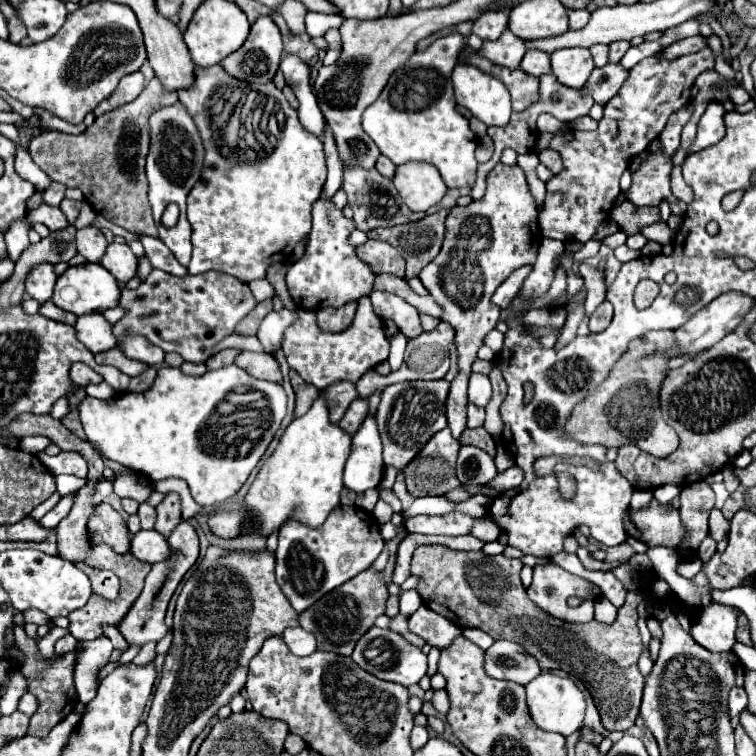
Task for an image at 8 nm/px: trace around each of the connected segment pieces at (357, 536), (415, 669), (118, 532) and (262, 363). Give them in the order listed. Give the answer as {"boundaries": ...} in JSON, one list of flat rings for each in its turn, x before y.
{"boundaries":[[[354,506,334,508,326,522,316,530,302,526,296,520,288,520,278,536,276,582,294,610,302,612,330,590,368,570,382,550,384,540,380,538,380,524,370,512,356,510]],[[372,626,356,644,352,656,350,656,360,668,364,668,366,672,374,674,380,680,386,682,396,682,402,686,412,686,416,684,424,674,426,674,426,656,422,654,420,648,412,646,410,642,406,642,400,634,390,632,386,628,376,628]],[[106,502,98,504,88,520,88,538,92,544,108,544,114,552,130,552,130,532,122,516]],[[242,352,236,358,236,366,246,370,254,378,270,380,270,382,282,382,280,364,272,354,256,354,256,352]]]}

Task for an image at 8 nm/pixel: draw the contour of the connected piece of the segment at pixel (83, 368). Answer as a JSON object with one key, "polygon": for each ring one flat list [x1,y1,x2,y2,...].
{"polygon":[[80,362,72,366,72,370,70,370,70,378,72,378,76,384,80,384,80,386,100,384,100,382,102,382,102,376,100,376,100,374,96,374,90,366,80,364]]}

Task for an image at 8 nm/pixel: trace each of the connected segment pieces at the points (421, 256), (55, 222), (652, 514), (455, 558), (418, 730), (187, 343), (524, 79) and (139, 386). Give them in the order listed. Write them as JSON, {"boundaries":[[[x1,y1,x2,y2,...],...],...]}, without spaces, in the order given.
{"boundaries":[[[442,208,418,222,390,228,374,228,366,234,368,238,392,244,406,260,406,278,414,278,440,252,444,240,444,220,448,212,450,210]],[[40,204,36,210,32,210,28,214,28,222,30,222,30,226,36,224,36,222,42,222,50,230,64,230,68,226,68,220,66,220,64,212,56,206,48,206,48,204]],[[652,498,650,506,628,510,624,515,624,528,629,537,632,537,650,548,654,546,680,546,686,538,684,524,680,526,678,508,672,504,660,504]],[[418,546,412,556,412,574,420,578,416,592,420,594,422,602,438,612,440,616,448,618,460,628,478,628,486,634,490,634,494,640,512,640,520,644,530,656,534,656,542,670,564,670,570,676,584,682,584,686,590,690,596,708,602,718,602,726,608,732,624,732,634,726,634,720,640,710,642,702,642,690,644,690,644,678,638,672,638,658,642,652,640,634,638,634,638,604,644,602,642,592,634,590,628,592,624,604,618,608,618,618,614,624,600,624,596,620,588,624,568,624,560,622,558,618,552,618,550,614,544,614,526,594,522,582,520,582,520,570,522,562,516,558,508,558,504,554,488,556,482,550,478,552,456,552,456,550,444,550,444,546]],[[414,726,412,728,412,736,410,736,410,746,412,750,422,748,428,742,428,730,424,726]],[[152,270,138,290,122,288,120,304,128,308,128,314,114,324,116,338,130,330,146,336,164,352,178,352,186,362,206,362,216,342,234,332,234,326,256,306,256,300,248,284,230,274,172,276,162,270]],[[472,56,470,64,478,66,480,70,484,70,504,82,504,86,508,88,508,92,512,96,514,112,526,110,532,102,536,102,536,98,538,98,538,78,536,76,524,74,522,70,510,70,504,66,496,66,482,56]],[[150,366,150,368,146,368,140,376,134,376,134,378,130,380,130,386,128,386,128,390,126,390,126,392,142,394,142,392,146,392,146,390,150,390,150,388,152,388,154,378,156,378,156,368,154,368,154,366]]]}

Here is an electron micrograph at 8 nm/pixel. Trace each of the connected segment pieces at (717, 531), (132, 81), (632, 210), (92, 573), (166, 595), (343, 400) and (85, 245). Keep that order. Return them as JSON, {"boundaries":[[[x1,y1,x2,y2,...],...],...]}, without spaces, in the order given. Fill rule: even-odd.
{"boundaries":[[[714,508,712,514,710,514,710,532,708,532,708,534,710,534,716,542,720,542,720,540,726,536,728,528,730,528,730,522,722,516,722,512,720,512,718,508]],[[132,72,132,74,124,76,124,80,118,84,118,88,112,92,112,96,96,106,94,114,102,116,104,112,110,112,110,110,114,110,118,106,124,106,124,104,132,102,142,92,142,88,144,88,142,72]],[[624,202,620,206,616,206,612,210,612,218,616,220,616,224,622,228,622,232,626,232,628,236,632,234,638,234,644,226,650,226,650,224,656,224,660,220,660,212,654,210,654,208,636,208,634,204,630,202],[650,212,656,212,654,216,650,216]],[[76,564,80,570,84,570,92,582,92,590,100,596,106,598,116,598,118,596,118,576,112,572,104,572,104,570,96,570,90,568,88,564]],[[182,520,176,526,176,530,172,532,172,536,168,538,168,544,170,544,170,556,164,562,158,562,158,564,152,566,150,574,146,576,146,586,144,586,142,594,138,596,138,600,132,604,128,614,116,626,130,646,144,645,149,641,158,642,158,640,162,640,166,636,168,626,164,622,164,616,166,616,168,602,170,602,174,590,178,588,178,584,182,582,184,574,198,560,198,536,196,536,194,528,190,526,190,522]],[[336,382,336,384,328,386,322,394,326,398,326,406,328,406,328,412,330,412,330,420,336,422,336,424,346,414,348,406,352,404,352,400,358,398,356,386,352,382]],[[86,226,76,232,76,246,78,246,78,254,82,254,88,262,100,262,108,242,98,228]]]}

